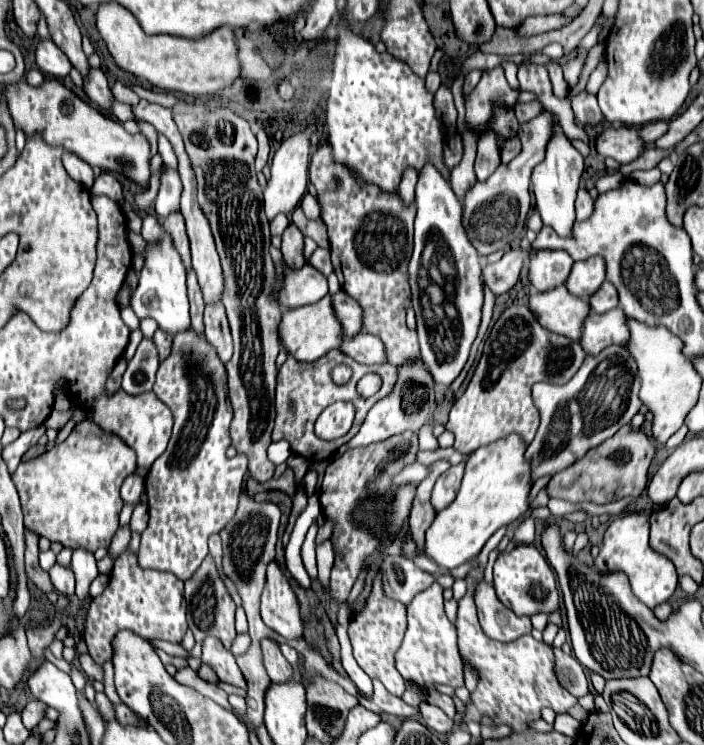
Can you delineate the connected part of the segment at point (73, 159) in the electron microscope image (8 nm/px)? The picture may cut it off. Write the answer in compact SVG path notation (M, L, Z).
M65 152L65 154L63 154L63 166L65 166L67 174L69 174L73 180L81 182L81 184L87 186L87 188L93 186L93 170L91 170L91 166L85 164L81 158L77 158L77 156L71 154L71 152Z

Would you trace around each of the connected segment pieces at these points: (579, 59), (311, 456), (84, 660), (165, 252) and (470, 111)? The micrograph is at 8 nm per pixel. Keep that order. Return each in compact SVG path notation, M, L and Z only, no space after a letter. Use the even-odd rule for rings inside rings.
M579 48L577 56L575 56L573 60L569 60L569 62L565 62L565 66L563 66L563 76L565 76L565 82L567 82L569 88L573 88L573 86L579 82L579 76L581 76L583 66L585 66L587 52L589 52L589 50L581 50L581 48Z
M339 350L327 352L323 358L315 360L315 364L303 364L303 362L297 362L295 358L289 358L289 360L281 366L281 370L279 370L279 374L277 374L277 402L275 402L277 418L275 418L275 428L273 428L271 438L273 438L275 442L277 442L277 440L287 440L287 442L291 444L291 450L293 450L295 454L307 458L307 460L327 460L327 458L331 458L343 444L347 444L347 442L359 432L359 426L361 426L361 422L365 420L365 414L369 412L369 408L371 408L377 400L381 400L383 396L387 396L387 394L393 390L395 382L397 382L397 368L395 368L395 366L391 366L391 364L381 364L379 368L371 368L371 366L365 366L365 364L359 364L359 362L351 360L349 356L341 354ZM337 362L343 362L343 364L351 366L351 370L353 370L353 378L351 378L345 386L337 386L337 384L331 380L331 370L333 370L333 366L335 366ZM367 372L379 374L379 376L383 378L383 386L381 386L381 390L379 390L375 396L371 396L371 398L361 398L361 396L357 394L355 386L357 386L359 378L365 376ZM337 400L353 402L355 408L357 408L357 416L355 416L353 428L351 428L343 438L337 438L337 440L329 440L329 442L327 442L327 440L321 440L321 438L315 436L313 424L315 424L317 416L319 416L329 404L333 404L333 402L337 402Z
M81 654L77 660L79 660L79 664L81 664L81 670L83 670L89 678L93 678L93 680L101 680L101 678L103 678L101 664L93 662L93 660L89 658L89 654Z
M147 214L143 218L143 240L147 242L143 258L145 264L139 272L139 284L133 290L131 296L131 308L139 320L143 318L155 318L159 322L159 328L167 334L175 336L179 332L185 332L191 328L189 322L189 302L187 302L187 284L185 284L185 268L179 252L171 246L171 236L167 236L161 220L155 214Z
M497 66L493 70L485 70L477 88L469 94L467 108L467 124L469 126L485 126L493 118L493 110L497 104L513 108L517 104L517 92L507 84L503 76L503 68Z

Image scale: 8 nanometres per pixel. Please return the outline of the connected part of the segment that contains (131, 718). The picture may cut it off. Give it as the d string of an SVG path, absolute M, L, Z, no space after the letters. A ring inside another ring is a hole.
M115 704L115 712L117 712L117 720L121 724L145 724L145 720L141 720L135 712L131 712L125 704Z

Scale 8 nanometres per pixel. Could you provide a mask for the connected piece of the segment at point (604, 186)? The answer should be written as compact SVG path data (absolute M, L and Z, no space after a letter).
M620 172L608 173L595 182L595 188L599 193L604 193L611 189L619 188L624 180L625 177Z

